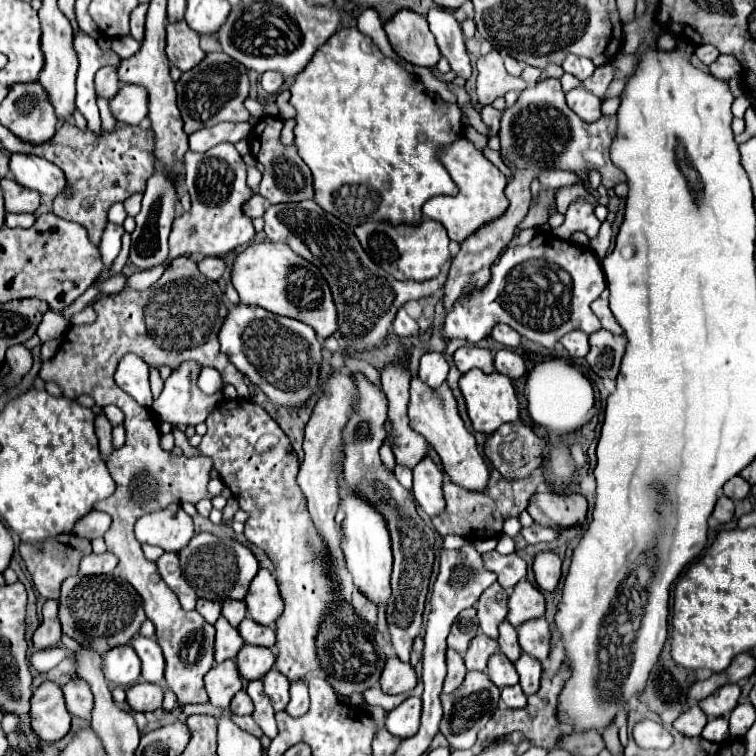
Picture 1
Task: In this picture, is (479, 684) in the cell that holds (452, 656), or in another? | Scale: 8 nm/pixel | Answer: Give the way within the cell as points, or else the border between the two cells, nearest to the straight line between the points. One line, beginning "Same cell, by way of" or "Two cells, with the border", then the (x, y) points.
Two cells, with the border (442, 694), (454, 693), (455, 689), (458, 689), (459, 685), (463, 684), (463, 681), (465, 680), (468, 671)

